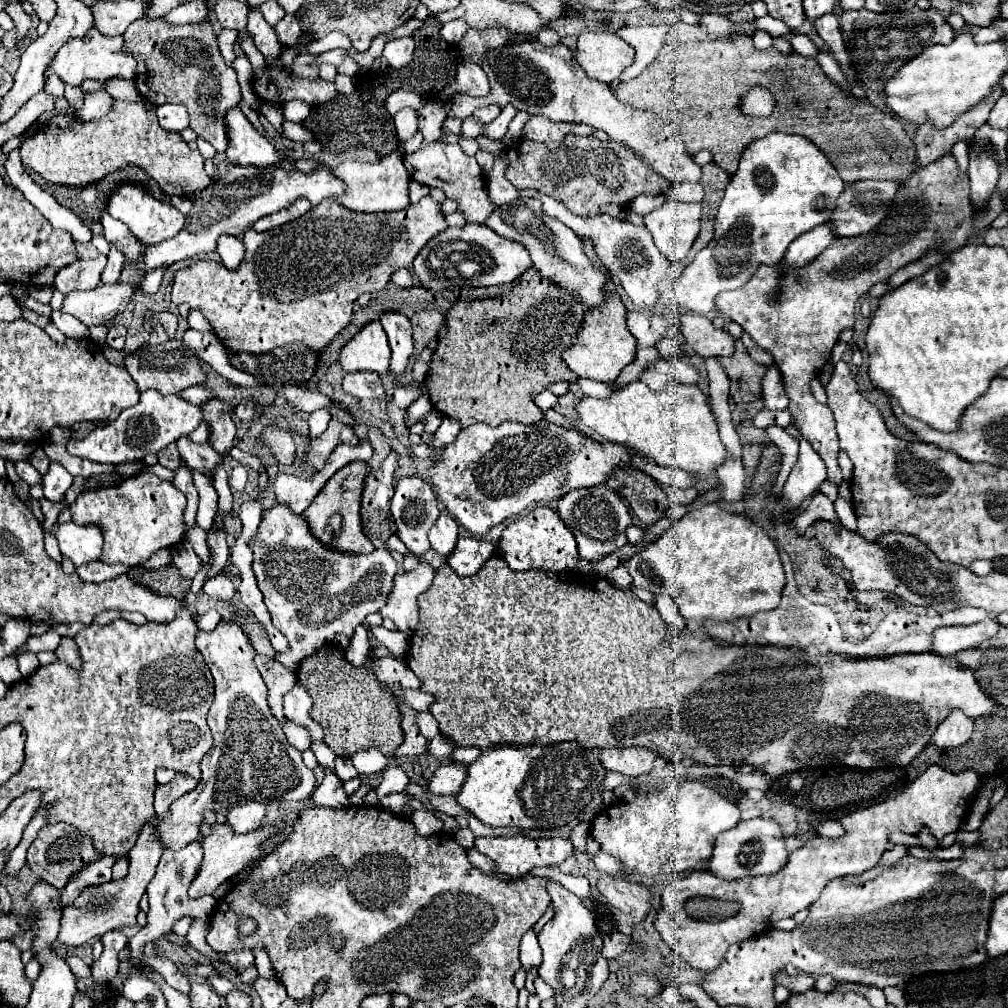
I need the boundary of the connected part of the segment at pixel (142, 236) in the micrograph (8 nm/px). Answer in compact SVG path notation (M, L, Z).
M131 181L119 183L119 187L113 189L111 197L107 199L107 213L111 217L123 221L131 229L131 233L145 245L155 245L165 239L171 239L185 225L185 215L179 209L175 209L173 205L169 205L165 201L155 199L147 189L143 189L143 185L135 185Z

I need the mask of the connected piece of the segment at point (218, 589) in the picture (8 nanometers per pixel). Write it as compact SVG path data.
M215 575L213 579L205 581L203 591L205 591L209 597L221 599L221 601L231 601L231 599L235 597L233 581L231 581L229 577L225 577L225 575Z

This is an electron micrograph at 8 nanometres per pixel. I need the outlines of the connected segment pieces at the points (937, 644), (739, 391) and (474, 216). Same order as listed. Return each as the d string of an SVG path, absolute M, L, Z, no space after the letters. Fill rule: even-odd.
M985 619L973 625L953 625L935 629L933 653L941 653L943 657L953 657L963 649L971 649L999 633L999 623L993 619Z
M735 339L735 353L731 357L717 357L731 381L731 397L735 403L749 403L761 395L761 377L767 367L751 361L741 339Z
M433 141L433 143L423 143L421 149L415 153L405 155L405 169L409 171L409 177L413 181L421 181L429 187L441 187L447 197L459 201L459 209L467 215L469 223L483 223L489 217L489 213L495 209L495 205L489 203L487 197L487 183L481 167L477 165L475 157L469 157L463 153L459 143L443 143L443 141Z

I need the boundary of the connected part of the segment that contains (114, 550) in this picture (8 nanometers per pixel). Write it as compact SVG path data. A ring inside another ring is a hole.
M139 473L119 485L97 487L77 495L75 503L69 505L69 511L73 515L73 523L99 523L103 529L103 563L141 565L157 549L173 547L177 541L181 541L185 503L185 495L175 489L171 481L163 481L151 473Z

